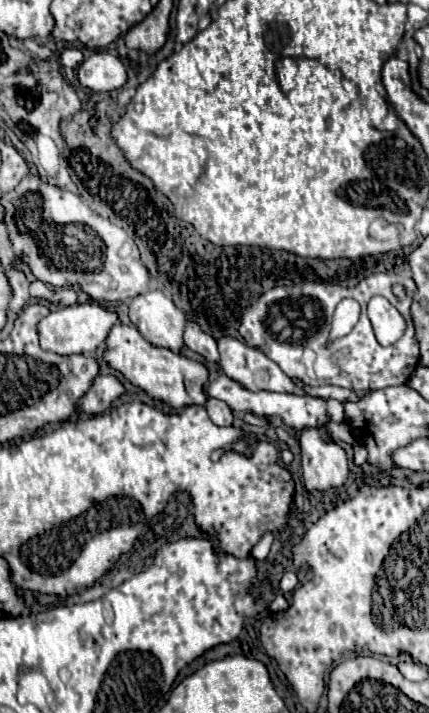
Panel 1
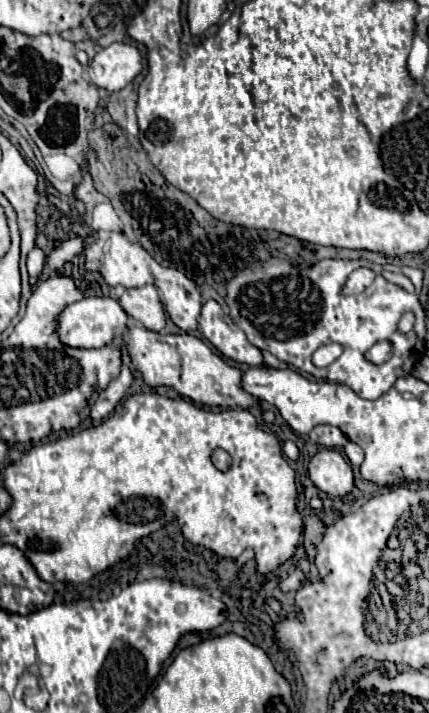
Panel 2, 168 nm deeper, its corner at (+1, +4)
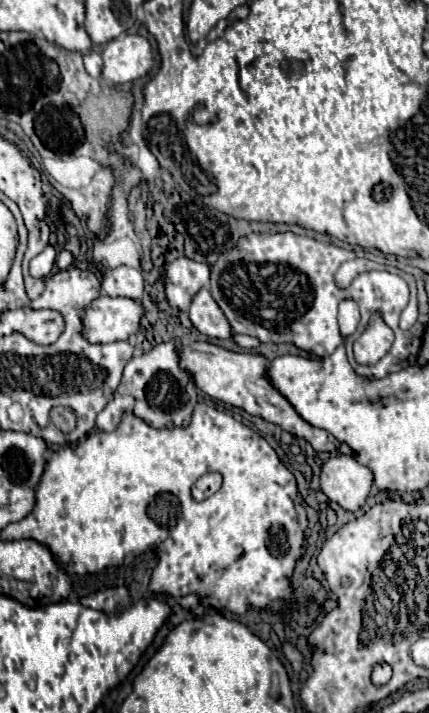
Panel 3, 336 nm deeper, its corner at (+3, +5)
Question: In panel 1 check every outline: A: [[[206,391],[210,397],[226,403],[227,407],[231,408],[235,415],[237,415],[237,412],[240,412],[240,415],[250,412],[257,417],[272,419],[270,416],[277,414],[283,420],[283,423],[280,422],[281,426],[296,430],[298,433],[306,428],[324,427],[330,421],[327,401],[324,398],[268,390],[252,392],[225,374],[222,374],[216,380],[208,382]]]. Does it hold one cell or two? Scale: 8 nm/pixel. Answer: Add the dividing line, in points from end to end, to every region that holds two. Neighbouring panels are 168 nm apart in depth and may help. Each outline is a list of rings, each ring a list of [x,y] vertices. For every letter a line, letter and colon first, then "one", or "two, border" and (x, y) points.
A: one

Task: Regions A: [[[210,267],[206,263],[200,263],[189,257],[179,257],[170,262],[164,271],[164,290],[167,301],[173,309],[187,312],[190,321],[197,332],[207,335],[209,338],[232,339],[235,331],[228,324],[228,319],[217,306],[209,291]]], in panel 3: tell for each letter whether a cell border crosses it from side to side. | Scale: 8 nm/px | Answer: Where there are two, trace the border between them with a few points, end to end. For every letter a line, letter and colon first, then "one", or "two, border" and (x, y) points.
A: two, border (207, 287), (202, 287), (192, 297), (186, 311)

